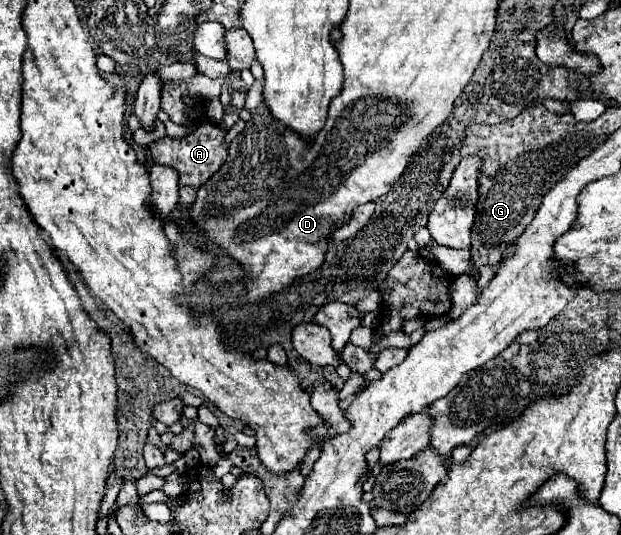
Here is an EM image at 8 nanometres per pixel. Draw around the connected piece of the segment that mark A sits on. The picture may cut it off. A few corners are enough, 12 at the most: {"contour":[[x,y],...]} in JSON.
{"contour":[[186,92],[190,134],[152,142],[180,186],[202,186],[224,162],[226,132]]}

